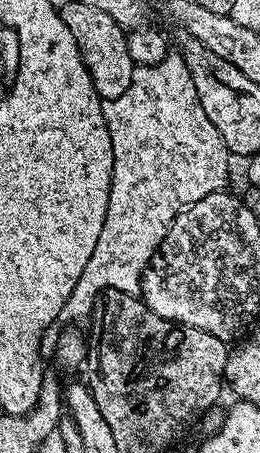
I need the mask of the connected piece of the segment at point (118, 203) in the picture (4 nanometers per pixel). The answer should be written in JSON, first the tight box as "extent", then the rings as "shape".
{"extent":[62,54,228,321],"shape":[[[169,54],[157,64],[133,67],[132,81],[126,94],[103,101],[103,105],[114,150],[110,202],[106,206],[106,222],[102,226],[102,234],[98,234],[94,254],[90,254],[90,262],[86,262],[86,270],[82,270],[82,278],[78,278],[64,307],[62,316],[65,321],[91,317],[94,312],[92,299],[96,300],[107,288],[139,293],[140,279],[162,238],[166,238],[174,218],[178,218],[178,214],[194,202],[202,202],[206,194],[221,191],[228,180],[228,145],[222,134],[214,130],[214,122],[206,118],[206,110],[202,110],[202,102],[198,102],[198,90],[194,90],[194,82],[183,55]]]}

